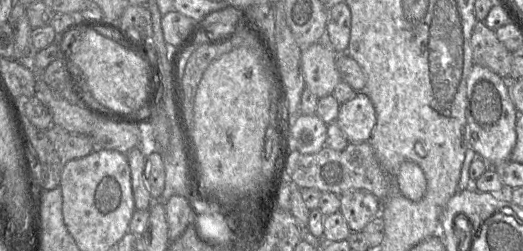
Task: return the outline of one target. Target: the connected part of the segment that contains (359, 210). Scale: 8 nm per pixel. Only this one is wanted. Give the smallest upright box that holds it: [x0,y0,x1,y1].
[340,190,381,232]

